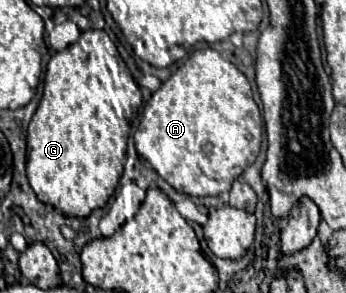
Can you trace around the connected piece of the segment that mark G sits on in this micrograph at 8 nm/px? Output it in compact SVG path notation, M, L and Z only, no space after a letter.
M84 31L76 43L56 53L44 77L42 101L28 125L26 173L30 187L42 203L62 211L64 217L88 217L94 209L106 207L120 181L126 159L130 121L142 105L140 87L134 83L116 45L104 31Z

